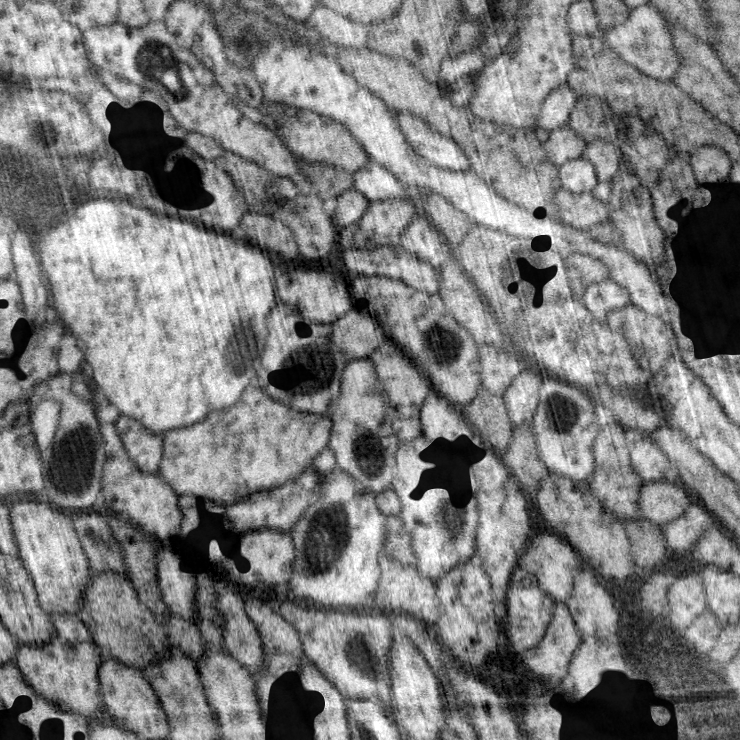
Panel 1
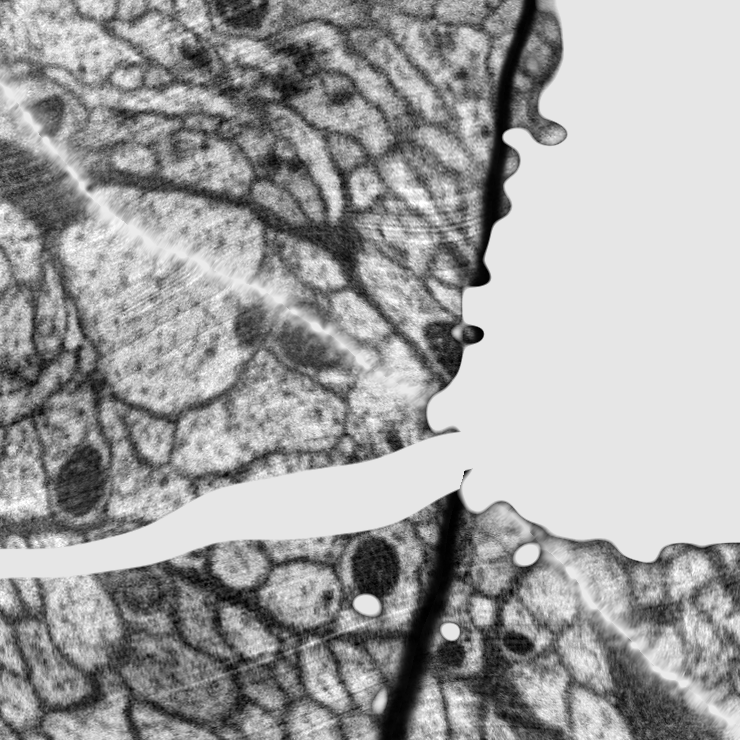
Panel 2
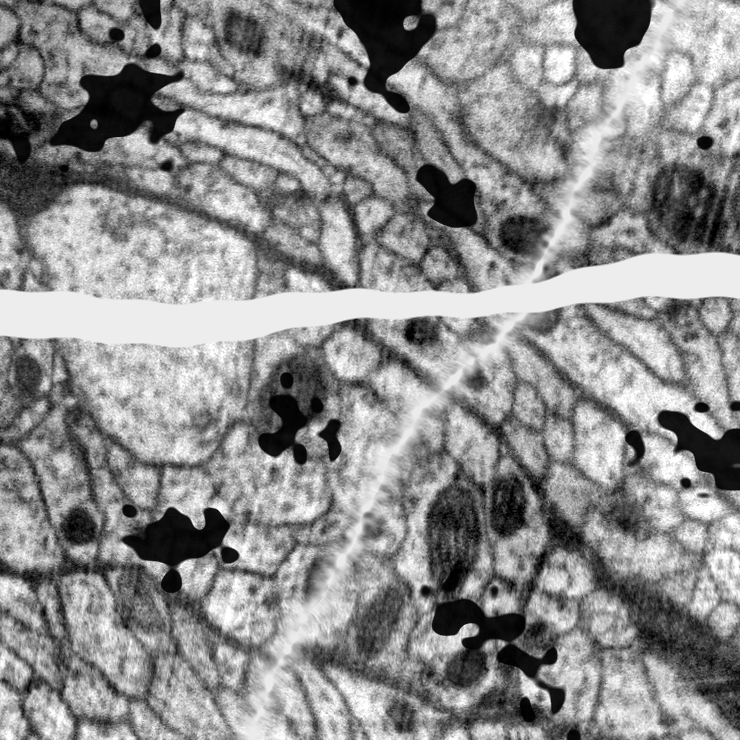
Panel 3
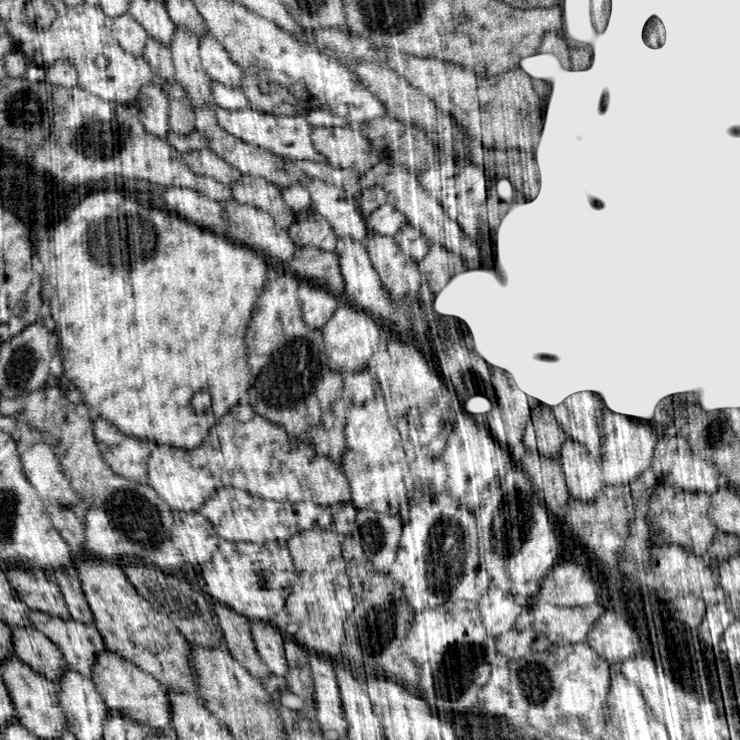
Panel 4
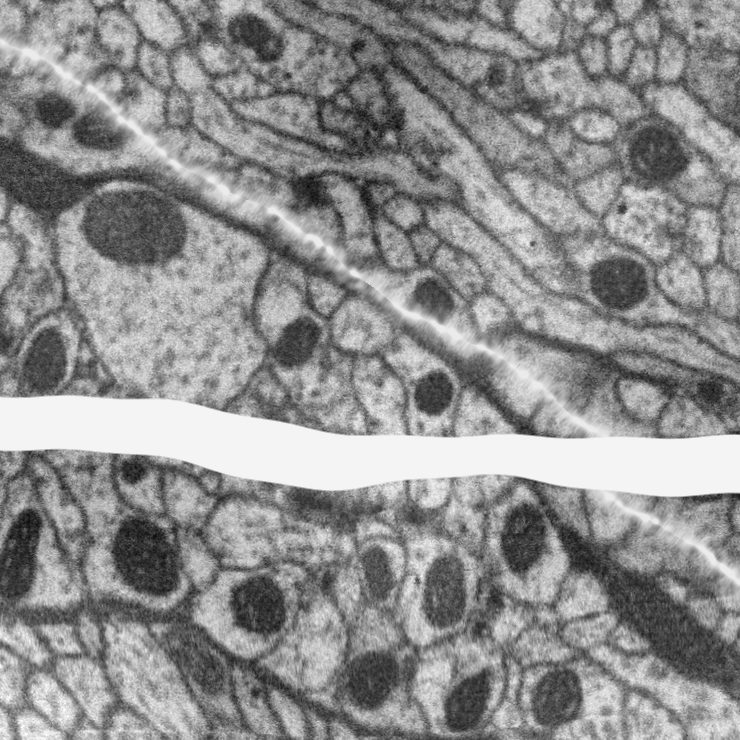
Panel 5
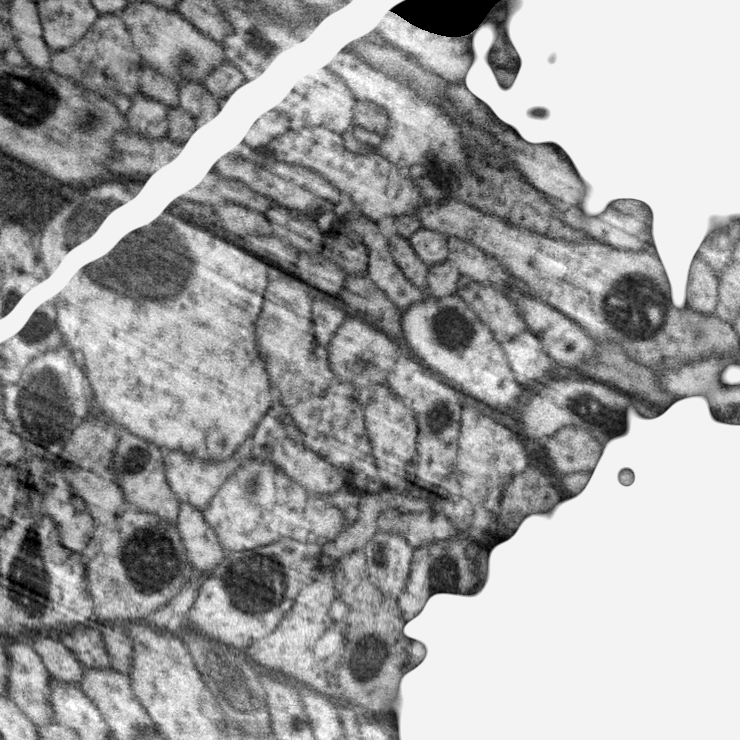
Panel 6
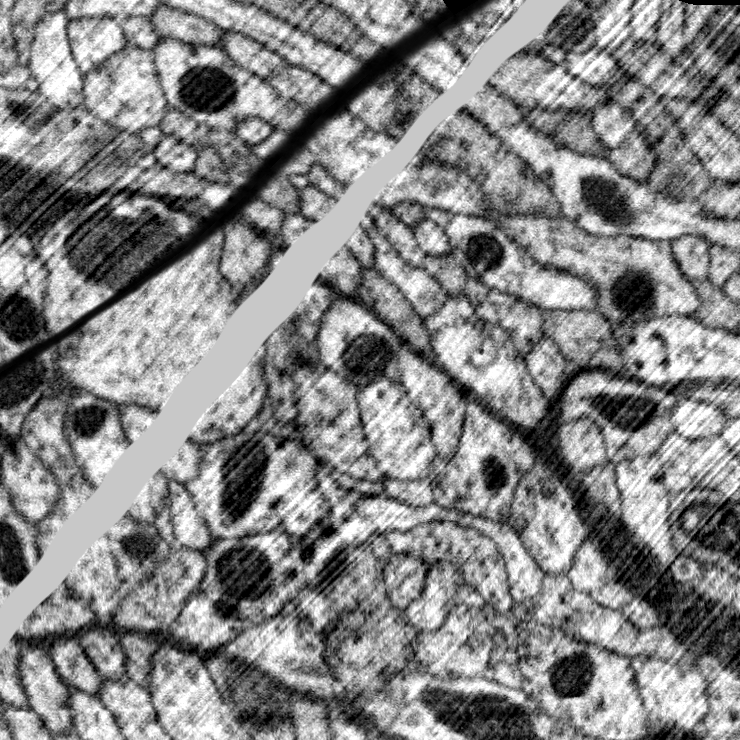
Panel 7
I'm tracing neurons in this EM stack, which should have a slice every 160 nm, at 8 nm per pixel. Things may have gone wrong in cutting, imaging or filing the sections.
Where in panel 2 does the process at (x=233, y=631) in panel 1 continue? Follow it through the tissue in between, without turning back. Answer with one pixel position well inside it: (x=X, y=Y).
(x=320, y=673)

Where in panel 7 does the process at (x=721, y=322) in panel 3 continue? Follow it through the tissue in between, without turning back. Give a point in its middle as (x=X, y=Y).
(x=726, y=201)

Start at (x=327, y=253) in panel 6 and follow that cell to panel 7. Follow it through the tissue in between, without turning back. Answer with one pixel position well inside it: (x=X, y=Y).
(x=317, y=206)

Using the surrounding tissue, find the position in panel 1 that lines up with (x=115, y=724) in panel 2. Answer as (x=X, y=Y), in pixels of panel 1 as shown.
(x=100, y=689)

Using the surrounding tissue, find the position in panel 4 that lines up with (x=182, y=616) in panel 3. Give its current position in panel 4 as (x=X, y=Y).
(x=191, y=585)

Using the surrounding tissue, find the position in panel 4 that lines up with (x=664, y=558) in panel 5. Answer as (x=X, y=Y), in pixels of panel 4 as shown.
(x=657, y=546)

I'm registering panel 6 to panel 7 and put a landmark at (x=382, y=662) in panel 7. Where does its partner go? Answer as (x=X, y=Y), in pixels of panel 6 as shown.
(x=377, y=662)

